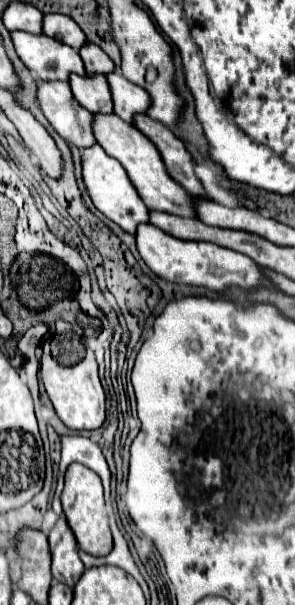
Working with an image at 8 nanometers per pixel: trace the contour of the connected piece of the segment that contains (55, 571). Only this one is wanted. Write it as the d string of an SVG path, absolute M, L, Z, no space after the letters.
M60 517L54 529L48 533L48 543L52 551L52 577L68 587L74 587L84 573L84 565L78 557L74 533L70 533L64 517Z

